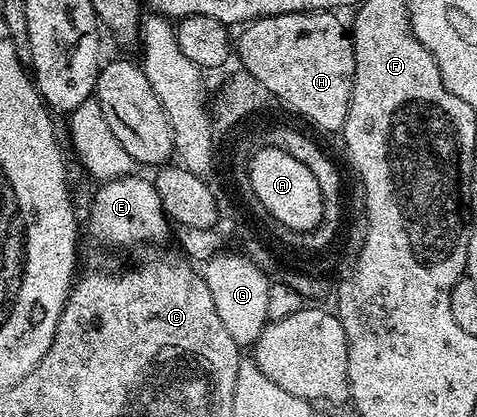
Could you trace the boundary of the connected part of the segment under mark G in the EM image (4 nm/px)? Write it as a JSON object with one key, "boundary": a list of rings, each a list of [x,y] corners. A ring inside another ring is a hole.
{"boundary":[[[219,251],[210,261],[205,262],[204,276],[208,291],[212,291],[212,303],[216,303],[216,311],[228,335],[232,335],[239,347],[250,347],[270,321],[268,295],[272,281],[265,277],[262,267],[247,260],[241,252],[226,252]]]}

